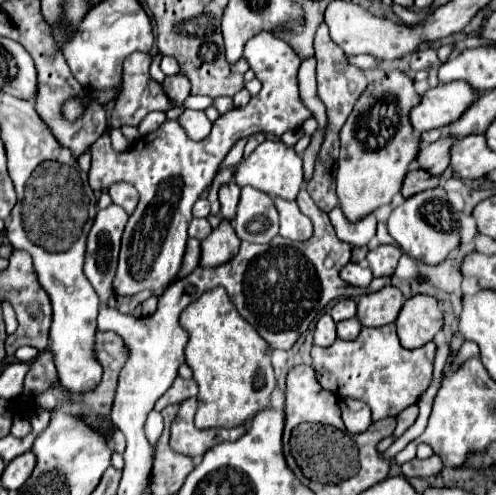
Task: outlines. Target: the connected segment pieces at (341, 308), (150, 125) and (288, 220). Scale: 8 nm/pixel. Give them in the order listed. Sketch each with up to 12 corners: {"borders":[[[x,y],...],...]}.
{"borders":[[[352,298],[334,304],[330,316],[334,322],[348,320],[356,314]],[[152,112],[140,124],[140,134],[156,130],[164,120],[166,112]],[[274,198],[280,236],[308,240],[312,222],[296,202]]]}

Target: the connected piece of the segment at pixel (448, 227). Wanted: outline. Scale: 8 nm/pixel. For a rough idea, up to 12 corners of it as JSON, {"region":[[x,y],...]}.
{"region":[[444,188],[392,210],[388,232],[422,264],[442,264],[460,244]]}

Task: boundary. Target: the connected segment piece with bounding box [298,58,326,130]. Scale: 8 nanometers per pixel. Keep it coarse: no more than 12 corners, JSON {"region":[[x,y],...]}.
{"region":[[316,58],[300,66],[300,98],[326,130],[326,108],[316,94]]}

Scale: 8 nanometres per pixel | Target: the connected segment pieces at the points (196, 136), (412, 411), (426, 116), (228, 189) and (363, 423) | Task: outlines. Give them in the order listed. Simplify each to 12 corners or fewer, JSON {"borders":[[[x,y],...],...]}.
{"borders":[[[186,110],[178,120],[192,140],[206,138],[212,122],[206,114]],[[418,404],[398,414],[394,436],[402,436],[418,418]],[[462,80],[430,88],[412,110],[418,134],[456,122],[480,90]],[[236,182],[220,188],[222,218],[234,220],[240,200]],[[340,398],[344,426],[352,434],[372,424],[370,408],[360,400]]]}

